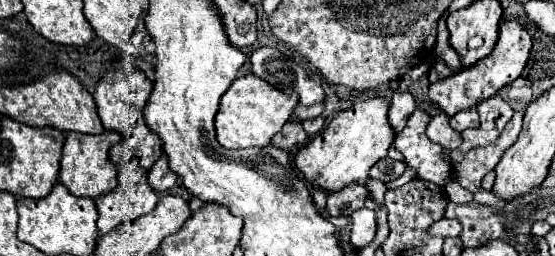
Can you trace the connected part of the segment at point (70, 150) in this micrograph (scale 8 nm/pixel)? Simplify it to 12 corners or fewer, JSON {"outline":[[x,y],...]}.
{"outline":[[117,132],[65,134],[59,182],[79,198],[117,184]]}

